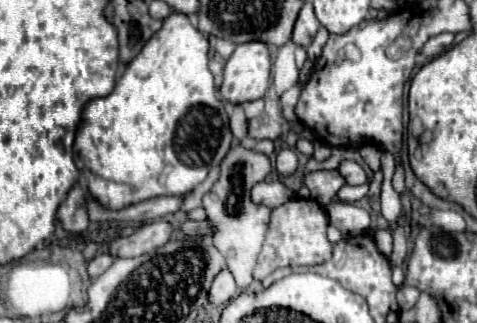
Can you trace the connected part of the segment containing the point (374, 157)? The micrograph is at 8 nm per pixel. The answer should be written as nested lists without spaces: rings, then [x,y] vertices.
[[[364,144],[364,148],[359,148],[359,153],[362,154],[364,162],[370,166],[372,172],[380,170],[381,150],[374,144]]]

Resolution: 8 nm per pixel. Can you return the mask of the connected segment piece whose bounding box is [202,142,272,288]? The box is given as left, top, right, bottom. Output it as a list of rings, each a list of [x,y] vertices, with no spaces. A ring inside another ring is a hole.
[[[234,142],[224,160],[220,162],[220,176],[212,188],[204,194],[202,206],[208,214],[208,220],[214,224],[214,246],[226,258],[228,270],[234,274],[238,288],[252,284],[252,270],[256,266],[262,240],[266,236],[266,224],[270,220],[270,210],[258,204],[252,204],[250,190],[254,184],[262,182],[272,172],[270,158],[262,152],[244,148],[240,142]]]

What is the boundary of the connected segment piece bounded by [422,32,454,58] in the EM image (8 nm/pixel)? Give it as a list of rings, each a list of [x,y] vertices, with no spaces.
[[[450,32],[438,34],[438,36],[430,38],[430,40],[424,44],[424,48],[422,48],[422,54],[426,54],[428,58],[432,58],[432,56],[438,56],[438,54],[440,54],[444,48],[448,48],[452,42],[454,42],[454,34],[450,34]]]

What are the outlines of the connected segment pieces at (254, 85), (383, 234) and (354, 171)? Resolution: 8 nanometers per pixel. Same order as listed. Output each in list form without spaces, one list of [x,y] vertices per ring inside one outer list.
[[[264,42],[238,44],[224,68],[220,98],[232,104],[266,96],[270,84],[270,50]]]
[[[376,230],[374,232],[374,240],[378,244],[378,250],[384,254],[384,256],[390,256],[392,252],[392,232],[390,230]]]
[[[342,160],[338,166],[338,172],[344,176],[346,184],[350,184],[350,186],[358,186],[358,184],[364,184],[368,180],[364,168],[354,160]]]

